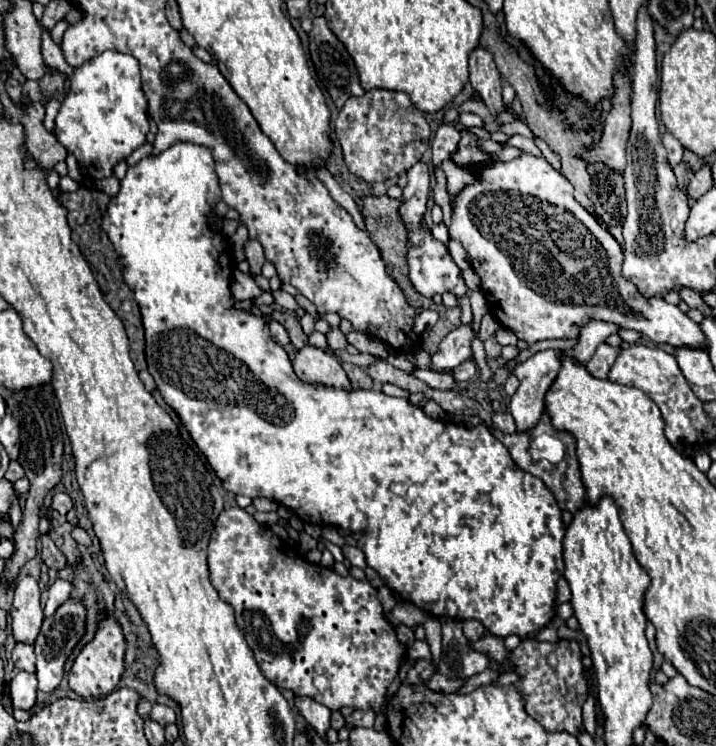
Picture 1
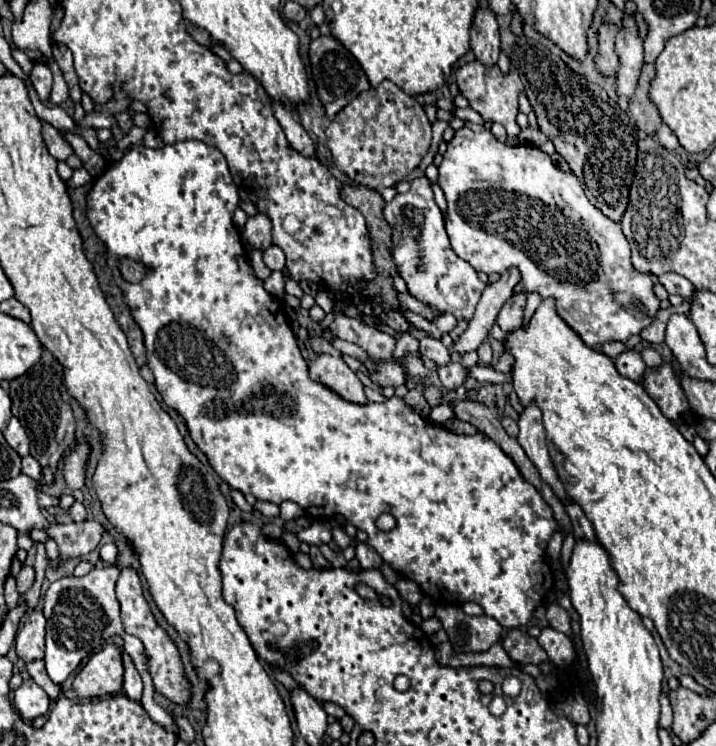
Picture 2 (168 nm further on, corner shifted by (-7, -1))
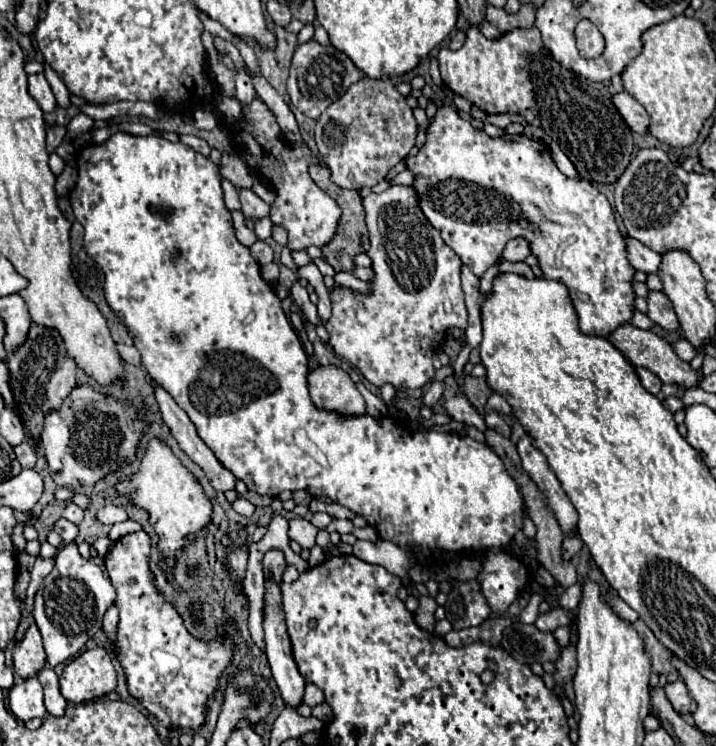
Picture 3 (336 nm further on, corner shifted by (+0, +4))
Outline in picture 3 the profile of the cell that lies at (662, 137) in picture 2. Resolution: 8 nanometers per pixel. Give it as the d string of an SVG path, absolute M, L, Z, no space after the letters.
M617 93L613 95L613 103L623 115L623 119L627 121L627 125L631 127L631 131L649 135L649 115L645 113L643 105L635 97L631 97L629 93Z

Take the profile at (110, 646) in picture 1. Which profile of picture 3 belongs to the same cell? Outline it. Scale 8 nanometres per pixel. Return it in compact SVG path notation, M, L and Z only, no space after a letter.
M97 645L83 651L63 669L59 677L61 695L67 701L81 703L103 697L115 689L115 669L105 647Z

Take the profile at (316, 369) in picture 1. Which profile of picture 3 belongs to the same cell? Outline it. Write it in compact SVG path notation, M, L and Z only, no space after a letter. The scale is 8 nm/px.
M321 365L309 371L309 393L319 409L331 409L345 415L365 413L365 401L351 381L349 373L335 365Z

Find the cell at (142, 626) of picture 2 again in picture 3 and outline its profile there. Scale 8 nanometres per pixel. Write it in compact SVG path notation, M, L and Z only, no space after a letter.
M137 531L121 537L111 547L105 557L105 567L109 571L111 583L117 589L117 609L119 609L119 661L127 677L129 693L143 703L147 711L151 711L165 727L189 727L197 729L205 723L205 701L215 691L217 679L231 661L233 647L223 641L201 643L193 639L183 627L183 619L163 603L163 597L155 591L151 573L149 573L149 537L145 531Z

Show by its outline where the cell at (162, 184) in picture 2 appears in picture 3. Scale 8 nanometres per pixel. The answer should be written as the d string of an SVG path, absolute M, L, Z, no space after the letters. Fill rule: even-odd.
M115 133L105 145L89 145L79 153L79 179L75 183L75 189L69 195L73 213L77 221L85 229L85 249L89 257L95 259L95 263L105 273L105 299L109 307L117 313L121 313L121 321L125 321L125 327L129 333L133 333L135 347L141 353L143 367L147 369L149 377L161 385L175 403L189 415L193 425L197 427L197 433L205 441L205 445L215 453L215 457L229 469L235 479L243 481L249 491L255 491L259 495L277 497L283 491L307 491L311 497L325 495L333 503L339 503L347 509L351 509L355 515L363 517L367 525L375 527L379 533L379 539L393 541L395 545L401 545L401 549L409 549L413 553L421 555L433 555L437 551L455 551L459 555L463 553L481 553L483 569L477 575L477 581L481 581L481 593L485 593L485 599L489 601L489 607L493 613L503 615L509 605L519 597L519 591L527 585L531 573L529 569L509 553L509 541L515 537L519 529L523 529L525 519L525 501L521 497L521 491L517 489L517 483L505 469L503 461L495 455L491 447L485 443L479 443L467 435L459 433L441 433L441 431L413 431L403 423L393 421L391 417L373 417L369 413L363 415L343 415L333 413L325 409L317 409L311 401L311 395L307 391L307 365L303 365L305 351L301 347L301 341L297 333L293 331L291 323L287 321L279 297L273 293L271 285L267 285L259 275L259 263L251 257L249 249L243 247L233 233L233 221L231 213L223 203L223 189L221 189L221 173L217 165L197 153L195 149L183 145L183 143L171 143L163 137L137 137L137 135L125 135ZM305 441L313 443L313 453L305 451Z

